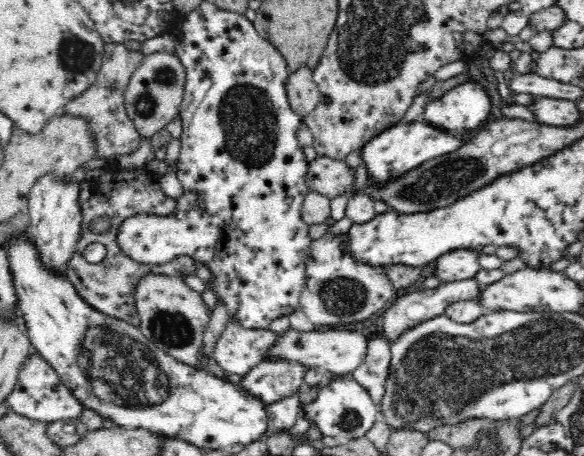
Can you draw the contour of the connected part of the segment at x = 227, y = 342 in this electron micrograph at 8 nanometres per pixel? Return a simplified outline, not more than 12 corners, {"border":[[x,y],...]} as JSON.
{"border":[[228,322],[214,349],[229,374],[244,376],[282,333]]}

